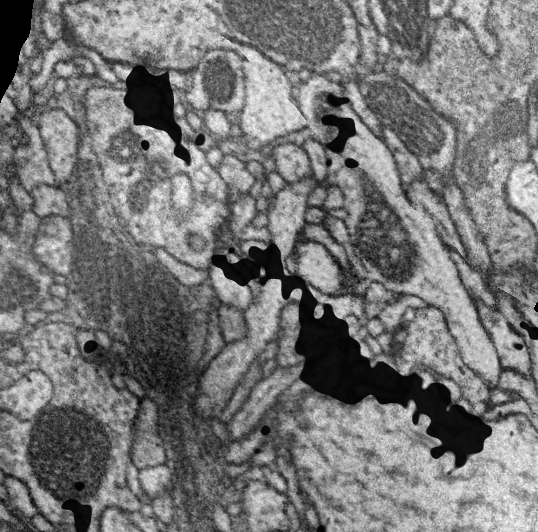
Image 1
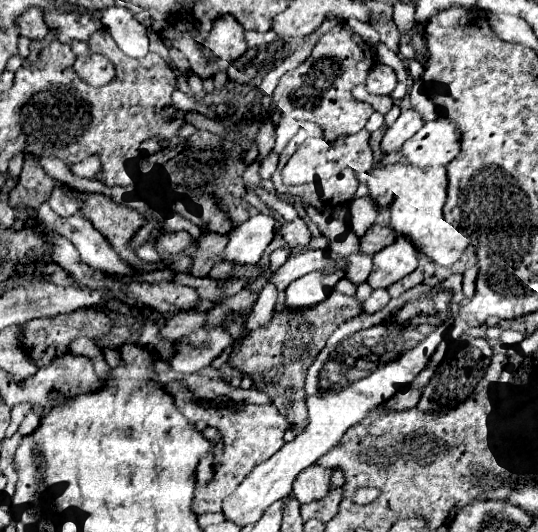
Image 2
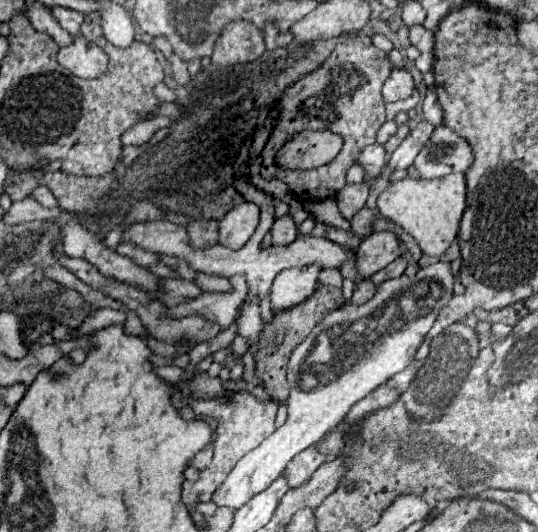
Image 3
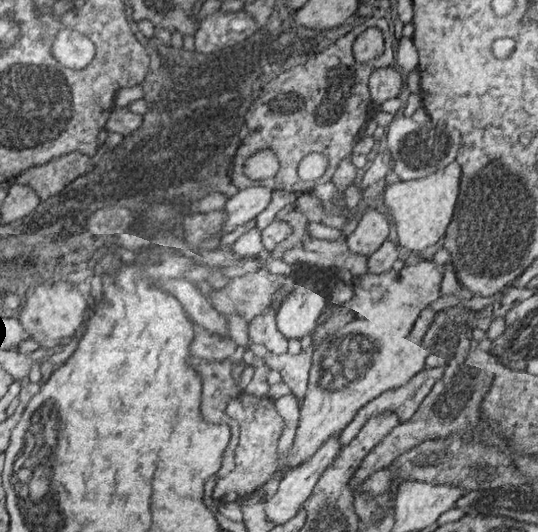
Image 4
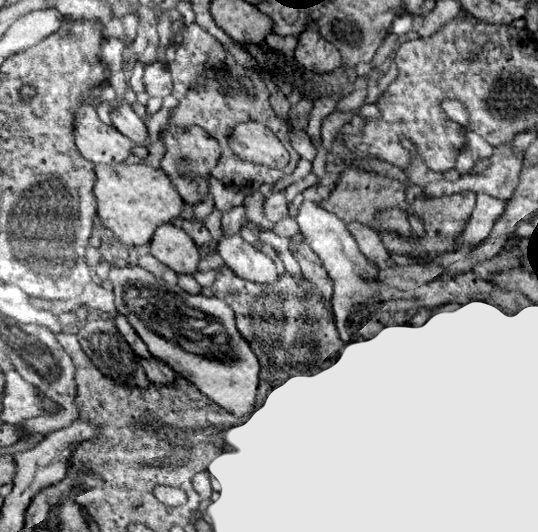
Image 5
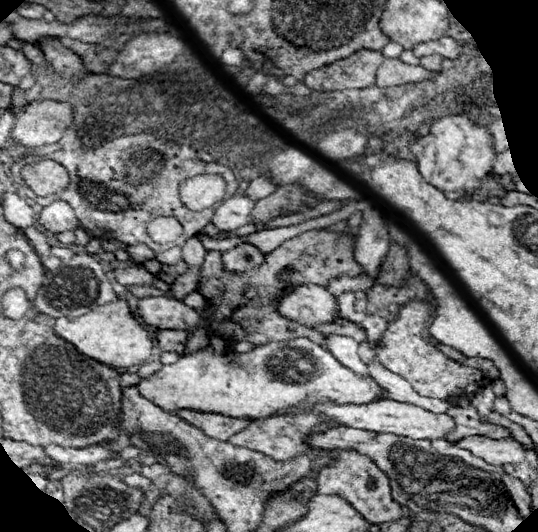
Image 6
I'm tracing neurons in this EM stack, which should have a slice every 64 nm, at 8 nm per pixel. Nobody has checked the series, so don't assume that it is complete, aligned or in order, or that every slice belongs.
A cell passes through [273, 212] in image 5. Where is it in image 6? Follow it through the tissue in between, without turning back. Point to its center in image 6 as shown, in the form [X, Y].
[240, 260]

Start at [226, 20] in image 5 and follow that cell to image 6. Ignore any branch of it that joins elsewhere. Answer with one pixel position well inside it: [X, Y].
[42, 123]

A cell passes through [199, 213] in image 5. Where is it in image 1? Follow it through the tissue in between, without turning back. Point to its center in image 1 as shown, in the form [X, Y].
[237, 175]

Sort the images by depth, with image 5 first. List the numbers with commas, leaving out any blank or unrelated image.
5, 2, 3, 1, 4, 6

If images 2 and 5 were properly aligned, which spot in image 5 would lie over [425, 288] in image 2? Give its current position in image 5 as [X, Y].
[143, 270]

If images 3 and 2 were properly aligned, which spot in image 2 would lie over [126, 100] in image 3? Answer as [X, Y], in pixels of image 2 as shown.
[141, 109]

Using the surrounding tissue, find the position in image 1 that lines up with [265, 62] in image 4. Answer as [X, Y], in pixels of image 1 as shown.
[92, 211]

